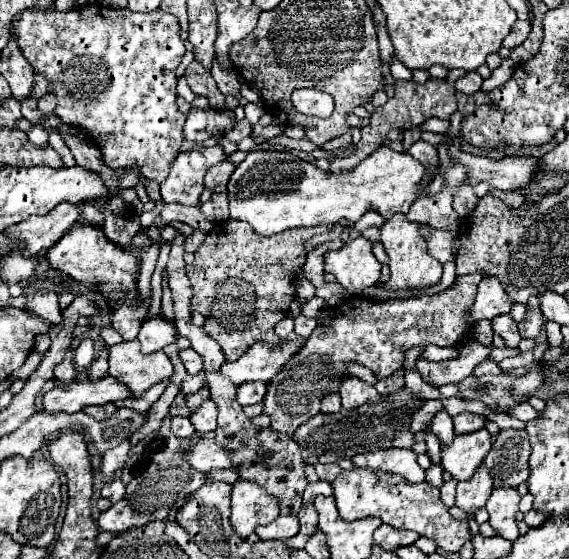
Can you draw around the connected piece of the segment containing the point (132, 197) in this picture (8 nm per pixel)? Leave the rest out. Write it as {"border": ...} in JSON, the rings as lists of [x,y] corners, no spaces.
{"border":[[[135,188],[119,190],[115,196],[111,196],[105,204],[105,220],[103,220],[103,232],[111,242],[119,242],[127,246],[131,238],[141,228],[141,212],[143,202],[139,200]]]}

